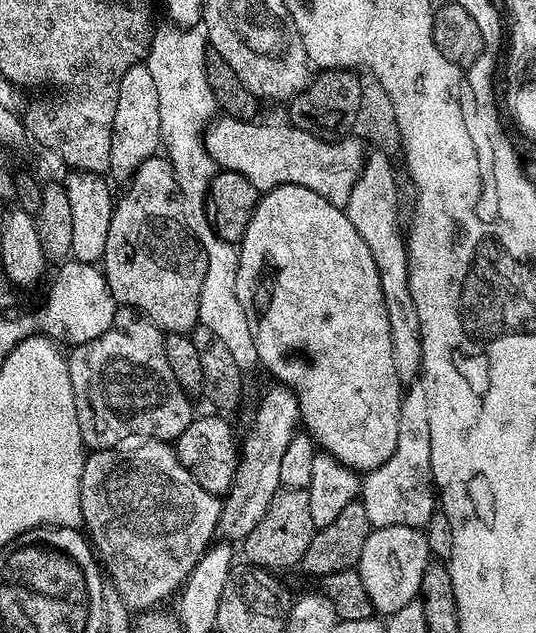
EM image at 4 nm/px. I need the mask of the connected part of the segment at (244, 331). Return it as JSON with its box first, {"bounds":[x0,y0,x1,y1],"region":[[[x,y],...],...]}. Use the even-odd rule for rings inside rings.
{"bounds":[146,23,257,371],"region":[[[203,23],[189,25],[187,27],[157,28],[152,35],[152,48],[148,50],[146,64],[158,87],[158,119],[160,120],[160,139],[163,152],[172,164],[174,179],[178,183],[180,198],[184,204],[184,218],[188,220],[188,226],[196,237],[196,242],[202,247],[206,255],[206,279],[202,279],[202,291],[198,295],[199,324],[210,327],[222,344],[230,350],[230,356],[234,363],[238,363],[241,371],[248,371],[251,365],[257,364],[254,339],[250,335],[250,323],[246,319],[246,311],[242,311],[242,303],[238,303],[238,259],[240,250],[237,246],[226,243],[218,235],[218,231],[212,225],[212,219],[208,211],[208,188],[218,172],[216,160],[206,151],[202,136],[210,122],[217,116],[218,106],[214,99],[214,91],[210,91],[210,83],[206,80],[205,53],[209,52],[208,32]]]}

